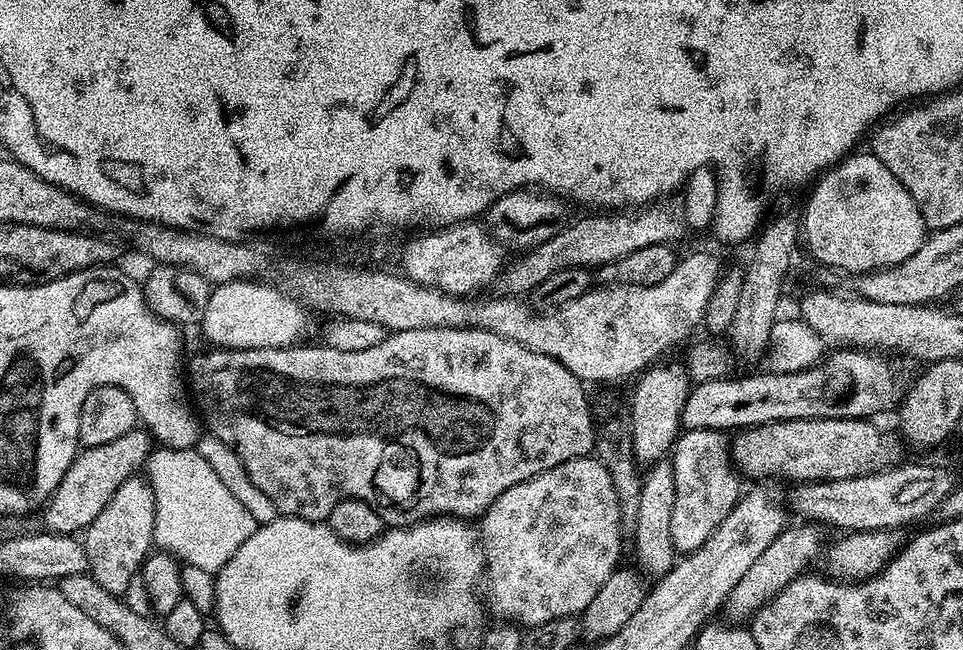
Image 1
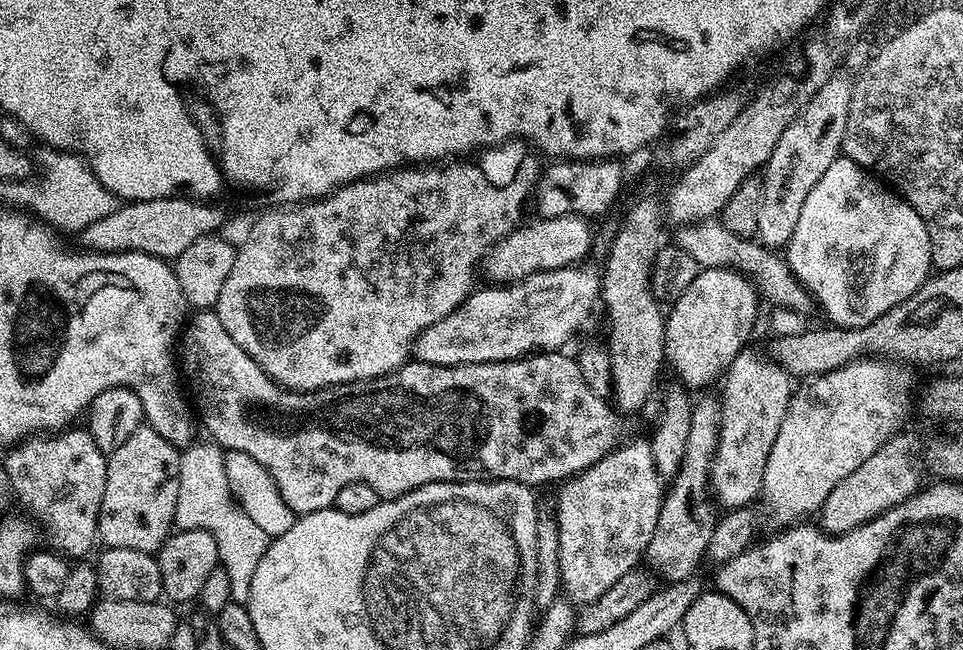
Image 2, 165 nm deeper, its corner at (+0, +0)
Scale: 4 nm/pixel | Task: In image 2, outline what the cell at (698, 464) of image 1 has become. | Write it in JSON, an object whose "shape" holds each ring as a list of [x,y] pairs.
{"shape":[[[752,346],[734,358],[722,377],[724,393],[719,393],[720,433],[718,446],[708,475],[711,495],[721,509],[747,508],[752,499],[761,495],[762,474],[766,474],[766,461],[774,447],[774,438],[786,418],[786,406],[794,391],[793,377],[770,358],[755,352]]]}

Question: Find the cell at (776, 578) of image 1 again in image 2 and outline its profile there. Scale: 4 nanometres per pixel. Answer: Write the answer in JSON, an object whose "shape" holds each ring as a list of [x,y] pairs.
{"shape":[[[908,431],[891,436],[873,456],[866,458],[866,462],[858,466],[858,470],[854,470],[854,474],[846,474],[846,478],[842,478],[842,482],[838,482],[838,486],[834,486],[834,490],[826,494],[826,502],[818,513],[818,524],[823,531],[841,536],[843,532],[870,522],[921,491],[922,444],[916,441],[914,433]]]}

